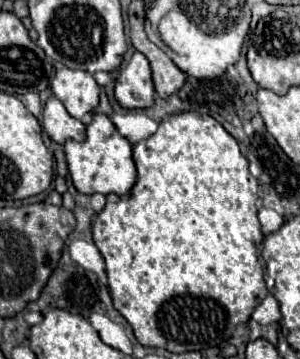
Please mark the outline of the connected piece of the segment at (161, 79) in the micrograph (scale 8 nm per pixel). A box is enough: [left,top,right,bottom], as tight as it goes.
[129,17,185,99]

